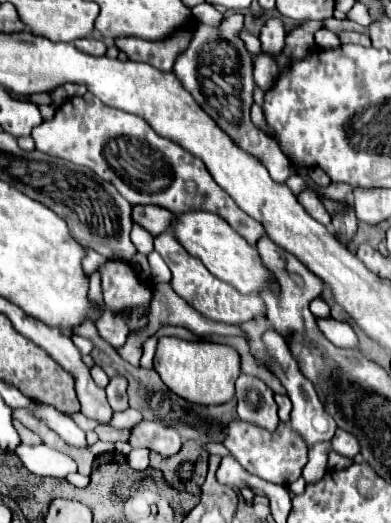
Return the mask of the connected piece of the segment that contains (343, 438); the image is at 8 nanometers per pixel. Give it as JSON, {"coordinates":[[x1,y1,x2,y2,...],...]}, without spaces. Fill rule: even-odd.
{"coordinates":[[340,428,336,430,336,434,332,438,332,448,344,456,350,456,350,458,354,458,360,452,360,444,358,444,356,436,348,434,346,430,340,430]]}

